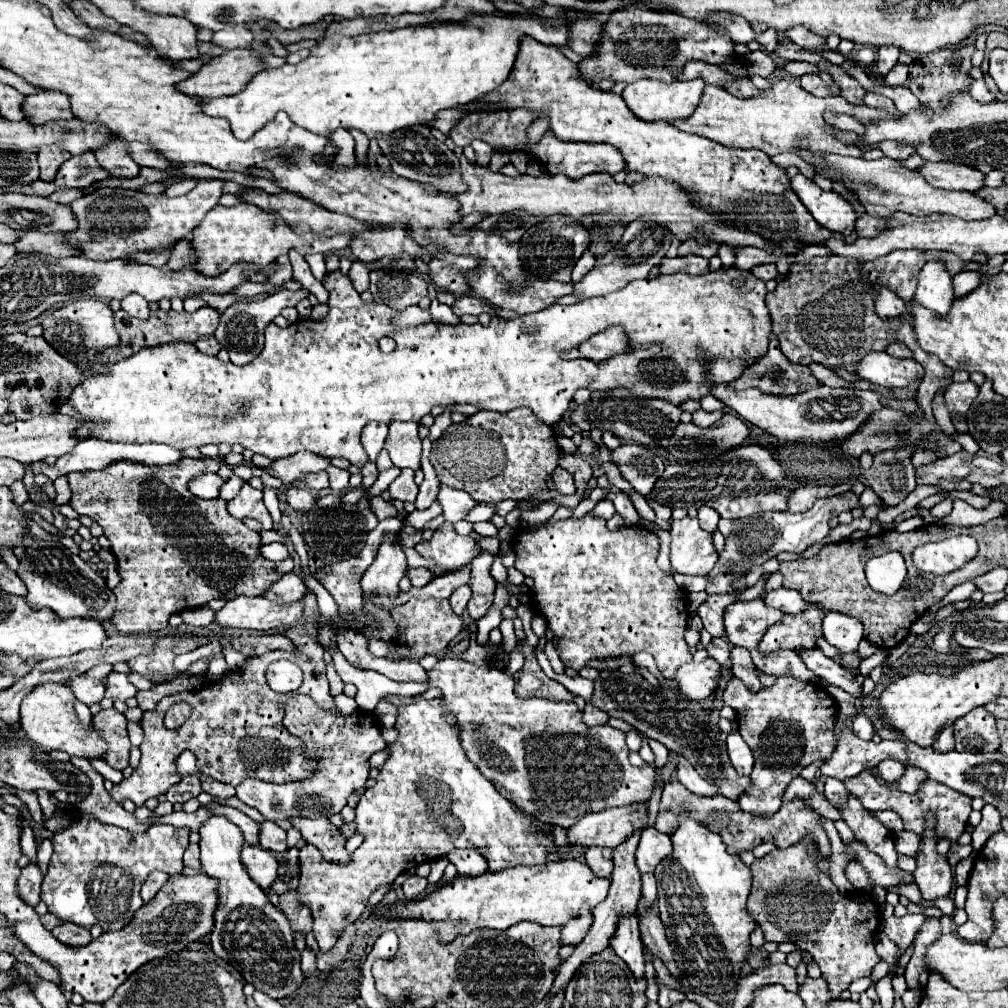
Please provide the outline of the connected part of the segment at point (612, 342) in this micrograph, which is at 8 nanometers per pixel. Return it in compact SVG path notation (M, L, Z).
M614 326L614 328L608 328L592 338L588 338L584 344L580 344L578 348L570 350L564 354L564 360L570 358L586 358L586 360L592 360L596 364L604 362L604 360L610 360L612 356L616 354L624 354L630 350L630 340L626 336L626 332L620 328L620 326Z

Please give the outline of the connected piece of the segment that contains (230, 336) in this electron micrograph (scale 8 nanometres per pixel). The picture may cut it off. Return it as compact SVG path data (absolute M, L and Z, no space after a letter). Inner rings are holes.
M302 287L302 290L290 291L286 289L280 289L274 294L270 294L268 298L262 298L262 300L252 300L252 302L236 302L232 304L224 314L222 314L222 320L218 324L218 330L216 330L216 340L226 346L228 354L230 354L230 360L234 364L248 364L248 360L254 360L262 346L264 346L264 328L282 312L282 308L295 307L297 303L308 297L308 290Z

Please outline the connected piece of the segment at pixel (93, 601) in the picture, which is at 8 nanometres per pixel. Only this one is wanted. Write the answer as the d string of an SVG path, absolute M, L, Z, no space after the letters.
M60 544L26 548L26 554L20 560L16 572L28 588L28 594L24 598L30 608L50 608L60 618L94 618L100 622L114 616L116 598L106 586L106 580L98 572L94 572L88 562Z

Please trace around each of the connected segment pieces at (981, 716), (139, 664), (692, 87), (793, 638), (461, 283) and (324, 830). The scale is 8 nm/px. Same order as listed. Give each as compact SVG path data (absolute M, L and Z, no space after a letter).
M982 706L954 722L954 738L958 752L996 752L1000 748L996 718Z
M180 632L168 634L164 638L158 640L158 644L152 648L152 652L148 656L140 656L128 662L128 666L132 668L132 672L142 674L144 678L148 678L154 684L164 682L168 676L174 676L174 640L180 636Z
M696 78L696 80L690 80L690 82L676 82L676 84L660 84L658 80L636 80L632 84L626 86L626 90L622 92L628 108L640 116L640 120L646 120L646 122L654 122L654 120L666 120L666 122L672 122L672 120L680 120L680 118L686 118L690 116L698 102L700 102L700 96L704 92L704 80L702 78Z
M812 604L800 614L784 614L780 624L772 624L760 642L760 652L768 654L780 648L816 648L816 640L822 636L824 608Z
M440 254L432 258L428 264L430 268L430 280L446 292L452 294L466 294L470 292L470 286L464 278L464 272L474 268L478 260L474 256L456 256L456 254Z
M290 818L292 826L302 832L302 838L316 846L326 860L336 862L336 864L348 864L352 860L352 854L346 852L346 838L340 834L340 830L328 820L328 818L318 818L318 820L308 820L308 818Z

